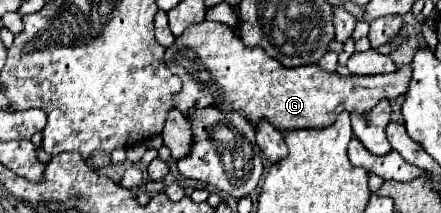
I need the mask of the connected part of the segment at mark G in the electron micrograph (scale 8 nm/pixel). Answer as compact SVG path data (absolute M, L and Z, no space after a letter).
M209 20L189 26L175 44L165 50L165 62L183 80L181 92L175 94L175 106L183 114L207 106L223 108L225 112L233 108L239 110L253 128L261 120L267 120L279 132L299 128L321 130L331 126L341 112L367 114L379 100L393 100L407 94L407 82L411 82L409 66L375 76L339 76L321 70L317 64L285 68L275 58L267 56L261 46L249 48L235 30Z

